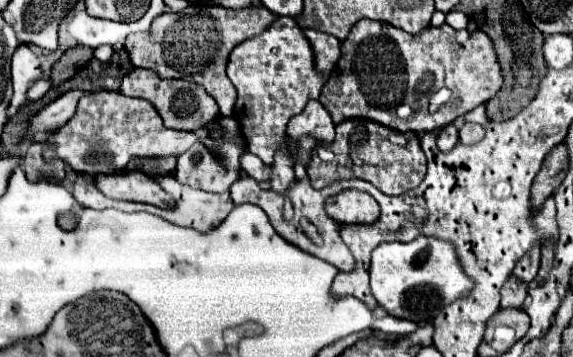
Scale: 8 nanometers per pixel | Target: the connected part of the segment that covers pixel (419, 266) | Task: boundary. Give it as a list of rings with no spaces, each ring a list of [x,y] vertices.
[[[417,236],[409,244],[391,242],[377,246],[373,250],[369,274],[371,294],[379,306],[397,318],[407,318],[417,324],[433,320],[445,306],[473,290],[473,280],[461,268],[455,246],[433,236]]]

